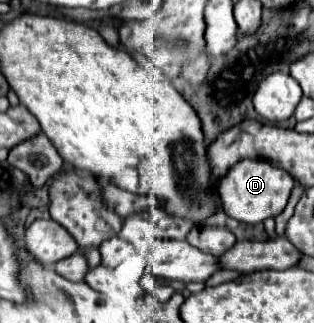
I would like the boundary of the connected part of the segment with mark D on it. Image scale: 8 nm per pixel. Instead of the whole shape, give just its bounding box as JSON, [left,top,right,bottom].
[219,159,295,225]

